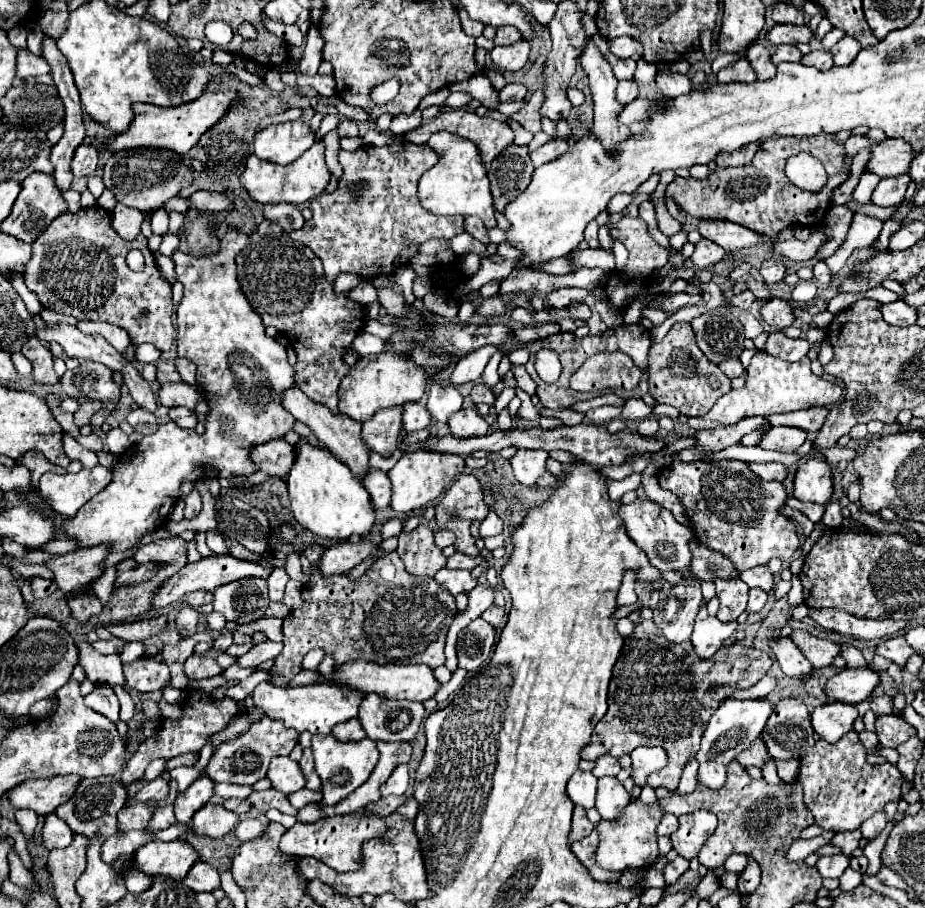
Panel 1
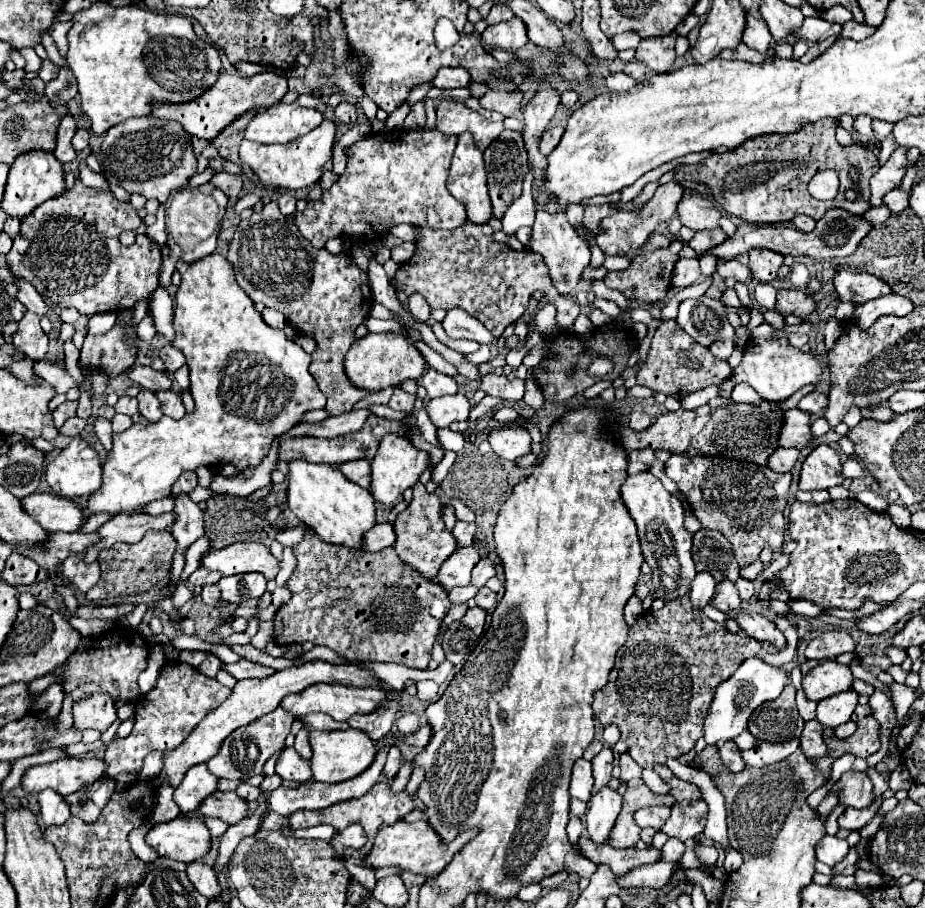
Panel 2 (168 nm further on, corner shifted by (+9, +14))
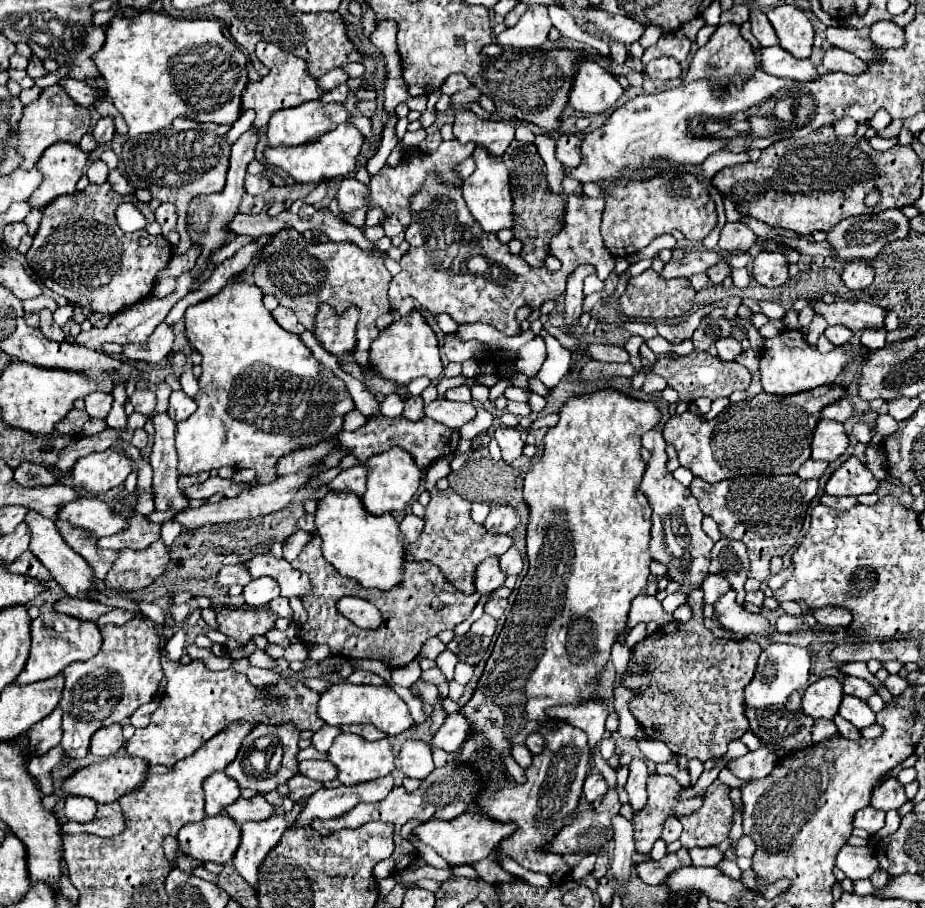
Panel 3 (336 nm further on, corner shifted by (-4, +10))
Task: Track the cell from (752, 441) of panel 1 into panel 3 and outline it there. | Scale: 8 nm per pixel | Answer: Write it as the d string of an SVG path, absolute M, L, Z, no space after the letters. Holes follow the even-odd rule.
M850 261L844 267L842 281L846 283L848 289L854 289L854 291L866 289L868 285L872 285L872 269L864 261Z

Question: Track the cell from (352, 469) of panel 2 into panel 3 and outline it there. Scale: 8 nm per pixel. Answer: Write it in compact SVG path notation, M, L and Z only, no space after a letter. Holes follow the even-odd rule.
M356 465L338 473L328 487L332 491L354 491L356 495L362 497L362 493L366 491L366 477L368 477L368 469L364 465Z

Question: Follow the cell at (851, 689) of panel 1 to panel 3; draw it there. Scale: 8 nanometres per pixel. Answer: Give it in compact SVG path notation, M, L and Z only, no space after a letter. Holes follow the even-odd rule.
M820 677L808 689L802 697L802 709L814 719L826 717L832 719L838 713L838 705L842 703L842 681L836 677Z

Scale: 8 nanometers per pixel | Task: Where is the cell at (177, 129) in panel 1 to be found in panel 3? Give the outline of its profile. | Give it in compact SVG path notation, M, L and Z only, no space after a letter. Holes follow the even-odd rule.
M264 41L256 45L255 53L263 64L273 64L270 73L264 79L260 79L256 83L248 83L246 89L242 91L240 109L242 109L242 113L246 113L248 109L252 109L256 113L256 119L254 119L254 125L252 125L256 131L266 129L274 111L280 111L280 109L286 109L286 107L298 107L306 101L318 99L322 95L322 89L316 85L316 79L306 73L306 63L302 59L290 55L286 49L282 49L278 45Z

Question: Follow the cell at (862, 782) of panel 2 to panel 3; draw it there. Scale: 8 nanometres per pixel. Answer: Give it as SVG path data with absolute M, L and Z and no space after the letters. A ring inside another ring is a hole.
M888 779L874 789L870 805L874 809L890 811L890 809L898 809L902 803L906 803L906 799L908 797L904 795L904 787L896 779Z

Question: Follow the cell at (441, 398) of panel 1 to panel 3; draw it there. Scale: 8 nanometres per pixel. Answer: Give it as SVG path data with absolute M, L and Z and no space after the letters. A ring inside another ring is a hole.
M460 385L460 387L448 389L444 397L450 399L450 401L464 401L464 403L472 401L472 397L470 397L470 387L468 387L468 385Z

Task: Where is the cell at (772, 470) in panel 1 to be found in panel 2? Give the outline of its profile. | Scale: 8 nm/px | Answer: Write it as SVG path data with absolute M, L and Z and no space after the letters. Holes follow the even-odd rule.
M779 447L771 457L769 457L769 467L777 473L789 473L793 465L797 463L799 451L797 449L783 449Z

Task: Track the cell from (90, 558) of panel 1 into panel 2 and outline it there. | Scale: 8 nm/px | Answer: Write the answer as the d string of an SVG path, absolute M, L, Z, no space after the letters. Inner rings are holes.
M175 511L169 513L161 513L159 517L151 517L151 515L143 515L143 513L121 513L117 517L113 517L111 521L107 521L101 529L101 541L97 545L93 545L91 549L87 549L85 553L85 561L97 561L99 551L111 547L117 541L123 543L137 543L145 537L147 531L163 531L169 525L173 525L177 519Z

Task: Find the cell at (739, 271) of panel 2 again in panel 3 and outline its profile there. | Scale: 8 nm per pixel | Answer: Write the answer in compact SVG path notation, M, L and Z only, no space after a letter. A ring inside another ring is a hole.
M720 263L720 265L714 265L714 269L708 271L708 277L710 277L712 283L718 285L718 283L722 283L728 275L732 275L732 271L734 271L734 269L732 269L728 263Z

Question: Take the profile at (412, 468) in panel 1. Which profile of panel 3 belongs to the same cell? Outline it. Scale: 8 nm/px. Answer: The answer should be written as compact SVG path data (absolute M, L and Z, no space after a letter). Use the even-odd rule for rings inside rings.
M394 447L394 449L388 449L386 453L380 453L378 457L372 457L368 463L368 489L366 493L362 495L362 501L364 501L364 507L374 513L374 515L382 515L382 513L402 513L412 497L418 493L418 487L422 483L422 477L424 477L424 471L414 463L414 457L402 449L402 447Z

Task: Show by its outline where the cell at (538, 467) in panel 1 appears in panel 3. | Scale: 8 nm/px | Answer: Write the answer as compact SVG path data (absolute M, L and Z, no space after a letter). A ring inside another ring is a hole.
M498 427L494 437L496 437L496 441L498 441L500 449L502 449L502 459L506 463L512 463L522 455L526 443L522 441L522 435L520 435L520 431L516 427Z

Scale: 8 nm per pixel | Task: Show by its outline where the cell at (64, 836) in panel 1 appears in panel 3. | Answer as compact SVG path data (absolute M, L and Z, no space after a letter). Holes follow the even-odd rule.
M68 795L64 801L64 815L70 821L78 821L78 823L86 823L90 819L94 819L96 813L96 803L90 801L88 797L72 797Z

